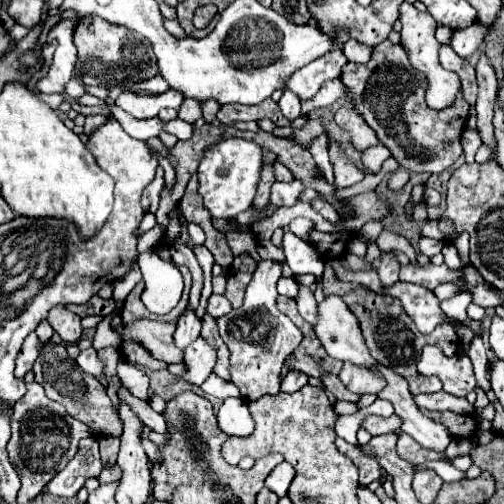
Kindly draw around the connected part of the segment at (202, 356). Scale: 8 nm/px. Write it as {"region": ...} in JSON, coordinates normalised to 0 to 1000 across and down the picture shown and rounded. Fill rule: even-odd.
{"region":[[[391,669],[367,692],[367,724],[371,740],[363,748],[383,764],[399,764],[427,728],[427,692],[403,669]]]}

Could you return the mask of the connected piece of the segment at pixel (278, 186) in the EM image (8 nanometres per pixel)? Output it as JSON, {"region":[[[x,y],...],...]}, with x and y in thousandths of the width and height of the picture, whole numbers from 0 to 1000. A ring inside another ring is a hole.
{"region":[[[546,363],[538,375],[538,403],[546,403],[550,411],[573,411],[589,403],[593,387],[593,371],[585,363]]]}

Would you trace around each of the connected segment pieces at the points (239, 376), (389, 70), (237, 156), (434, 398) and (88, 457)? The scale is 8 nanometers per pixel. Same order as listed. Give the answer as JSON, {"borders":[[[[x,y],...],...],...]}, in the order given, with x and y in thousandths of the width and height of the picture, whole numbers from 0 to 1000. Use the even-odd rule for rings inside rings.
{"borders":[[[[518,518],[486,573],[486,597],[474,613],[431,633],[435,661],[458,696],[458,756],[474,768],[486,796],[514,792],[526,780],[554,780],[562,720],[593,688],[601,665],[589,645],[550,613],[550,558],[558,526],[546,518]]],[[[764,81],[748,89],[728,125],[688,125],[677,161],[708,196],[708,220],[744,256],[752,280],[772,292],[796,331],[823,343],[875,343],[915,308],[915,260],[923,256],[931,208],[907,192],[907,204],[883,220],[843,212],[843,157],[812,133],[804,97]]],[[[458,268],[431,280],[427,288],[415,288],[395,323],[391,355],[403,407],[415,415],[419,431],[454,435],[502,411],[502,391],[518,359],[518,335],[522,335],[522,304],[506,280]]],[[[875,774],[859,782],[831,782],[819,786],[831,810],[845,810],[855,815],[899,815],[917,823],[937,823],[938,802],[919,788],[903,788]]],[[[188,867],[161,871],[153,903],[133,919],[133,927],[113,938],[101,958],[93,962],[93,974],[113,986],[149,986],[153,974],[165,966],[173,946],[192,946],[200,935],[196,915],[196,879]]]]}

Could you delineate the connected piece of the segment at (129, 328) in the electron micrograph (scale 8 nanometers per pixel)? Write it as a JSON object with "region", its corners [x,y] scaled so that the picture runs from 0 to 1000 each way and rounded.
{"region":[[[264,637],[256,645],[236,645],[232,657],[244,673],[264,673],[288,685],[288,692],[315,716],[363,720],[363,696],[343,681],[351,637]]]}

